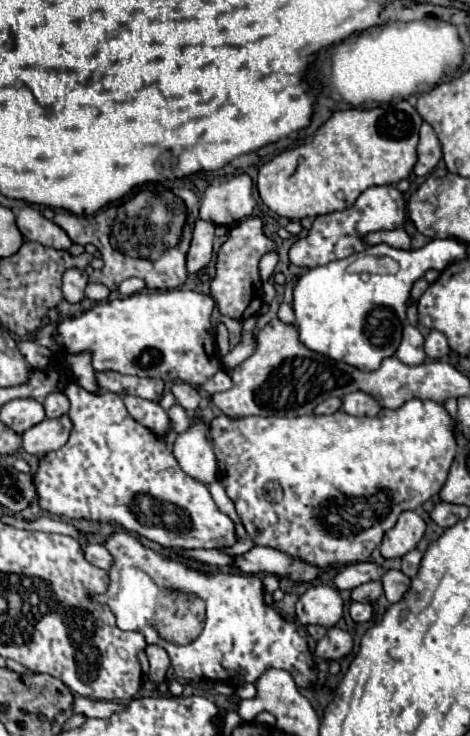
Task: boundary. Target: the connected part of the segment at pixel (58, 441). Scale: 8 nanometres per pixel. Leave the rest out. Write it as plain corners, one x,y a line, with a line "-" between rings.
62,415
58,419
44,419
38,425
30,427
22,437
22,449
32,455
44,455
48,451
60,449
72,431
72,423
68,415

